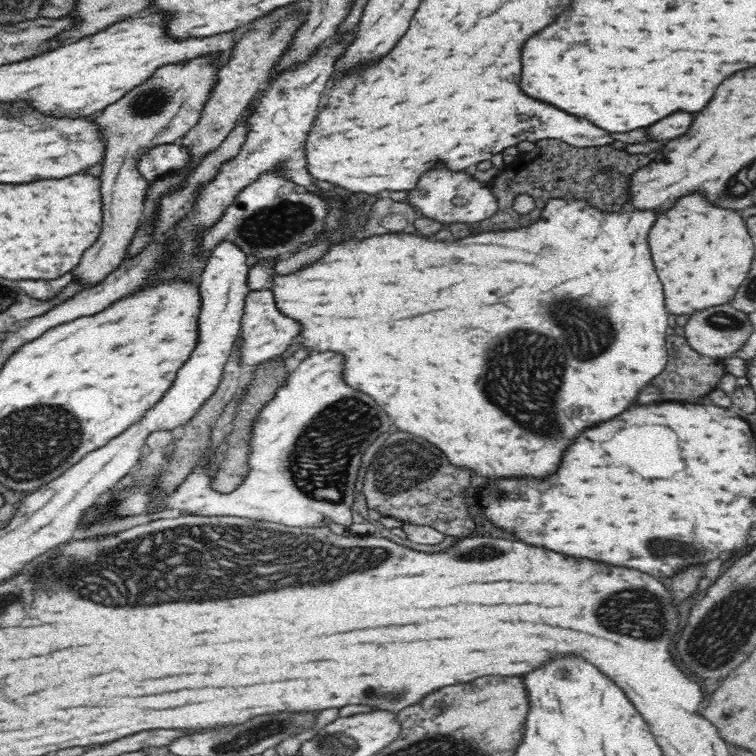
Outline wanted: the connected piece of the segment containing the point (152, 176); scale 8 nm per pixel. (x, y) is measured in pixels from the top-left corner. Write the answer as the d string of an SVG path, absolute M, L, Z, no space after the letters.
M164 143L148 149L142 158L138 159L136 170L148 182L158 180L162 175L173 173L174 171L184 170L190 166L190 153L185 146L172 143Z

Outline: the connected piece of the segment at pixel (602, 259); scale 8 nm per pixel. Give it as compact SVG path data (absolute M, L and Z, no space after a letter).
M551 198L546 201L544 208L540 210L540 220L536 220L534 224L530 224L528 228L518 228L518 230L500 230L500 232L482 232L482 234L474 234L462 240L430 240L418 234L382 234L382 236L370 236L366 240L348 240L342 242L340 246L332 246L328 250L328 254L324 254L324 258L316 260L314 264L294 272L294 274L284 274L284 276L274 276L272 278L272 294L276 300L276 306L280 308L280 312L288 318L294 318L302 324L302 332L300 332L300 346L310 350L310 352L336 352L344 356L344 382L368 396L372 396L386 412L388 416L392 416L394 424L398 430L415 434L430 441L434 446L438 447L447 456L447 459L456 467L464 467L468 470L475 470L477 475L485 476L487 480L494 480L500 476L534 476L534 478L546 478L552 476L560 464L560 458L566 450L566 446L572 442L572 438L576 434L580 434L582 430L588 430L604 420L614 418L616 414L624 412L636 398L636 394L650 384L650 380L654 376L658 376L660 372L665 369L667 365L668 351L667 351L667 330L670 328L672 319L668 314L668 309L665 307L663 284L660 278L656 276L652 258L650 258L650 248L648 248L648 232L652 228L652 224L656 222L656 214L650 210L626 210L626 212L608 212L602 211L592 203L582 199L566 199L566 198Z

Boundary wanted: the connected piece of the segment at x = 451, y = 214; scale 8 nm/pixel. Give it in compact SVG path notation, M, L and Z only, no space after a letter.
M434 166L428 174L422 174L418 186L408 191L407 202L420 216L441 222L477 223L492 218L498 210L496 195L492 193L489 182L475 180L464 172L452 172L444 167Z

